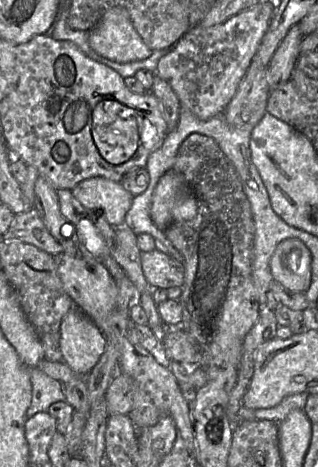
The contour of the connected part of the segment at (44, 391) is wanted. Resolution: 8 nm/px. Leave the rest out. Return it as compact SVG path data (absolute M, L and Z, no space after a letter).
M29 368L32 384L32 398L27 409L27 417L39 412L47 412L50 405L65 399L62 382L51 378L38 368Z

